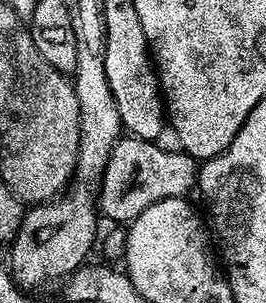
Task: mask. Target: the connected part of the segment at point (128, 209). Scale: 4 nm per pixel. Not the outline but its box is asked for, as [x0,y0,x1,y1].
[98,135,197,223]

